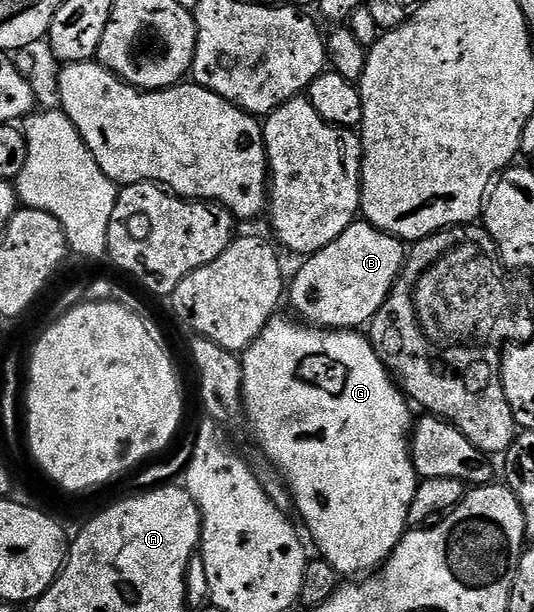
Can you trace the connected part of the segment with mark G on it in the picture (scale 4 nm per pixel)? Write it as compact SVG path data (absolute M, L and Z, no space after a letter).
M284 314L274 316L267 322L267 326L259 334L257 341L251 347L246 348L241 356L243 416L246 421L249 419L249 424L253 427L253 436L257 439L262 454L274 464L270 465L276 469L281 479L284 480L285 487L293 495L293 508L301 515L301 520L305 523L304 531L311 534L320 559L327 561L336 570L338 577L357 578L380 568L409 528L411 498L415 498L415 490L419 483L410 452L411 429L415 420L414 417L409 417L410 401L397 387L389 371L385 369L385 363L377 356L368 335L357 330L314 328L304 322L293 320L288 320Z

